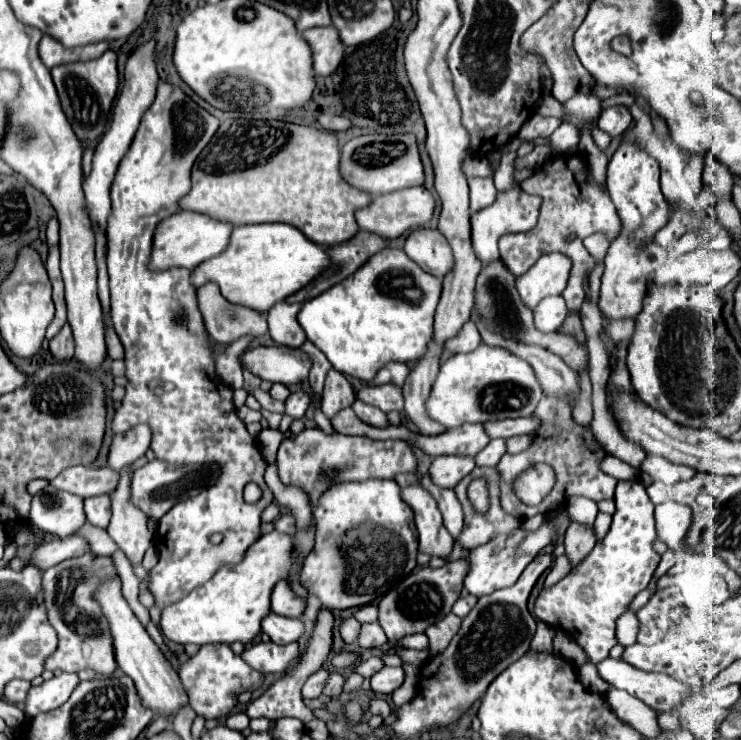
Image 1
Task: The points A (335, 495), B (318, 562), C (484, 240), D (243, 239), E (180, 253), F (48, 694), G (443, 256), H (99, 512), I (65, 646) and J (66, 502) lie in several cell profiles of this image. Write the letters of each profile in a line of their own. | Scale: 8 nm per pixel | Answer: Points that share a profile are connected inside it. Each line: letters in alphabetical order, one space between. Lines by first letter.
A B
C
D
E
F
G
H
I
J

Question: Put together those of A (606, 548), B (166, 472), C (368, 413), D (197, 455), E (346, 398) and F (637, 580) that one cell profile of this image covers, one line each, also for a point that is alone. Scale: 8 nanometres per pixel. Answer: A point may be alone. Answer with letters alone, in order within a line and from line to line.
A F
B
C
D
E

